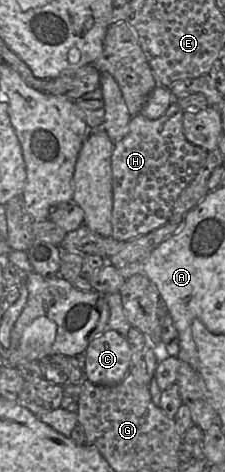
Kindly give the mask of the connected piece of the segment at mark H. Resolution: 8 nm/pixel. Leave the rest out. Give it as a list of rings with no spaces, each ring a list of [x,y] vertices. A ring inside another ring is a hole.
[[[175,101],[161,117],[154,120],[139,113],[131,117],[126,136],[114,144],[111,156],[113,195],[111,237],[113,239],[126,242],[147,235],[168,223],[178,196],[204,164],[208,152],[185,138],[183,116],[184,110]]]

